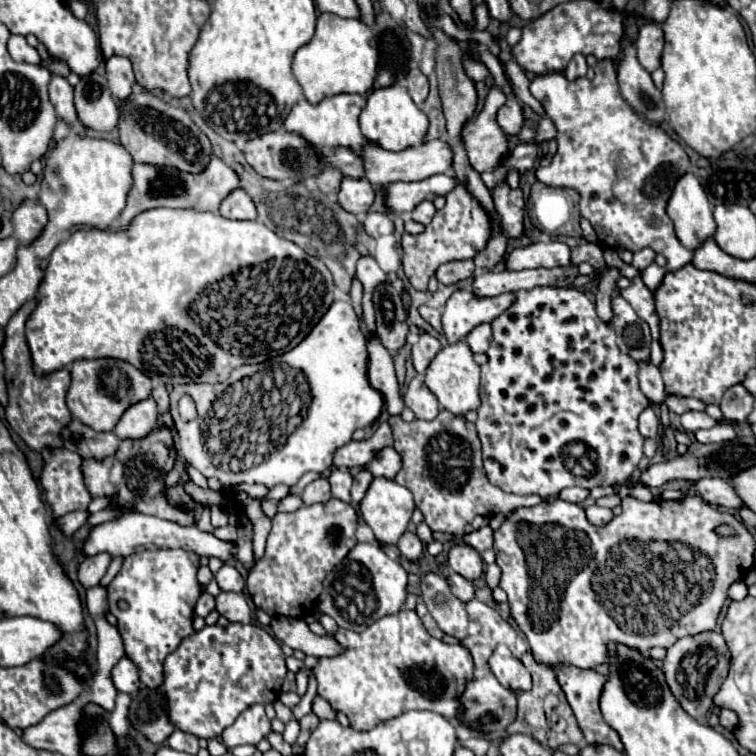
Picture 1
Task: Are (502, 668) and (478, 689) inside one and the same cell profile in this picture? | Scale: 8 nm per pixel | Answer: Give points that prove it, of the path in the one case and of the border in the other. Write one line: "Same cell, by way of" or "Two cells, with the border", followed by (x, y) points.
Two cells, with the border (487, 669), (489, 669), (496, 676), (496, 679), (498, 679), (498, 681), (504, 687), (512, 689), (512, 691), (518, 693)

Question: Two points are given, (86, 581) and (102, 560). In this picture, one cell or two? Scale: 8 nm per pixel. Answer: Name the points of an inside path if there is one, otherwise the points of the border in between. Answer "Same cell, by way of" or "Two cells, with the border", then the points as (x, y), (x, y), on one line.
Same cell, by way of (93, 571)

